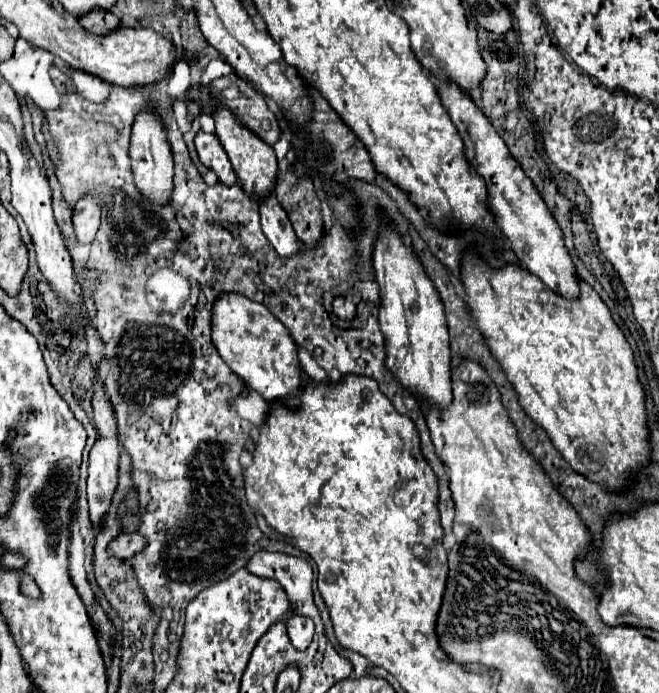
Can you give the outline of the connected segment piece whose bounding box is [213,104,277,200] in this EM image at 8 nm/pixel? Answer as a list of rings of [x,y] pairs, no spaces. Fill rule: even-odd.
[[[219,104],[219,108],[213,112],[213,118],[215,118],[215,134],[221,140],[243,190],[255,200],[259,200],[261,196],[267,196],[273,190],[275,178],[277,178],[275,150],[269,144],[263,144],[263,140],[259,140],[259,136],[255,136],[253,132],[247,132],[247,128],[243,128],[243,124],[235,120],[235,112],[231,112],[229,108],[223,108]]]

